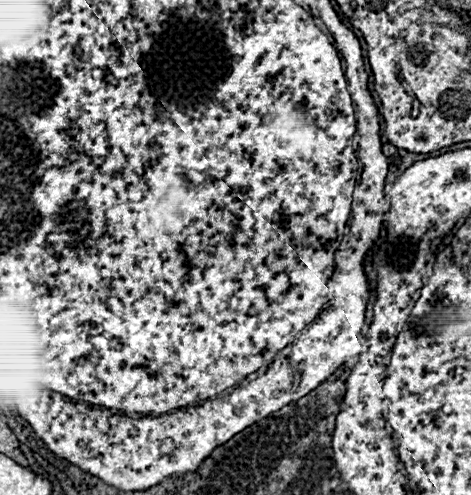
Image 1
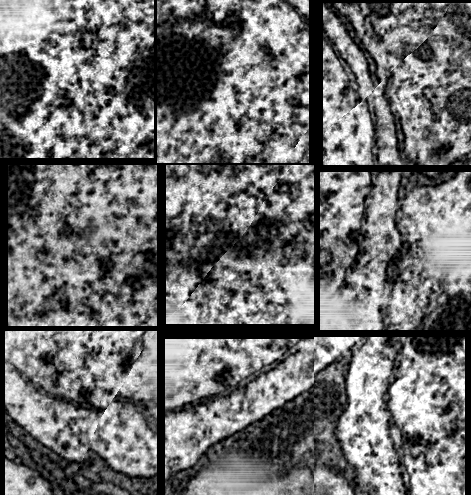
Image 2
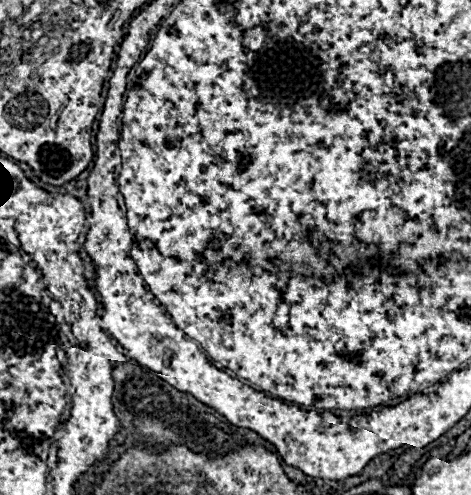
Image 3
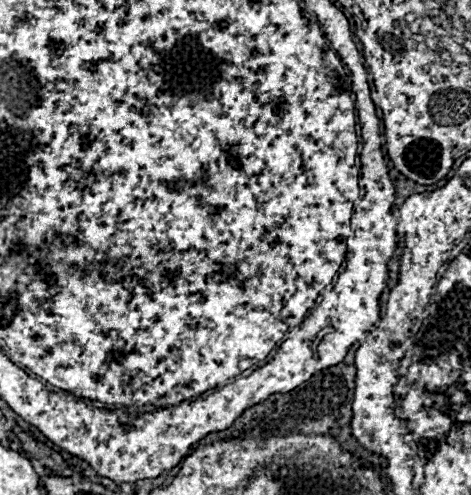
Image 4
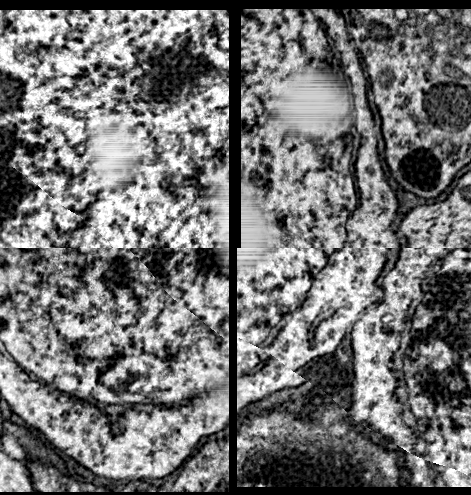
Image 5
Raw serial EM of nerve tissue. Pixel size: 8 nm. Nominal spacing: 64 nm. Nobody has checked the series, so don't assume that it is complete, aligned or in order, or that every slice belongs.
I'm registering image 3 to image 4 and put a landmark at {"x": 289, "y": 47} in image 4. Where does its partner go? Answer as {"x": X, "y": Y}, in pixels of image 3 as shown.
{"x": 189, "y": 50}

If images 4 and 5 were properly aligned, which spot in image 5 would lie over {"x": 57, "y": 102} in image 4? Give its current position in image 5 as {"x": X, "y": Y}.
{"x": 43, "y": 107}

